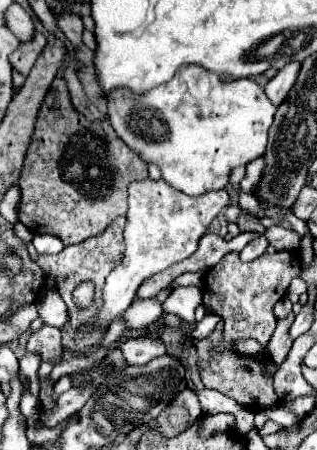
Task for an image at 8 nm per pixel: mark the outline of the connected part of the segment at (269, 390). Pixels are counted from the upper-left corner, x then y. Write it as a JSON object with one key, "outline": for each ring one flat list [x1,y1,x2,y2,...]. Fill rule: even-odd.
{"outline":[[223,320,217,322,217,326,204,342,195,342,197,354,199,354,199,366,201,366,201,380,205,388,219,390,225,396,235,398,239,404,249,406,251,410,259,412,265,410,267,406,275,406,279,402,279,396,273,386,273,374,277,372,279,364,275,364,269,356,263,358,247,358,247,356,237,356,233,350,227,350,228,344,221,342,221,330,223,330],[219,350,219,356,211,358,209,352]]}

